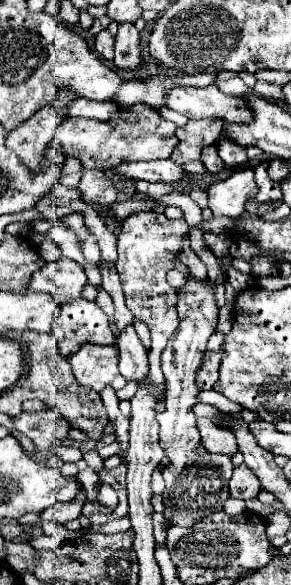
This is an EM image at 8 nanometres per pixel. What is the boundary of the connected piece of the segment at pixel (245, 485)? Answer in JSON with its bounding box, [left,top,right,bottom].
[230,464,262,500]

